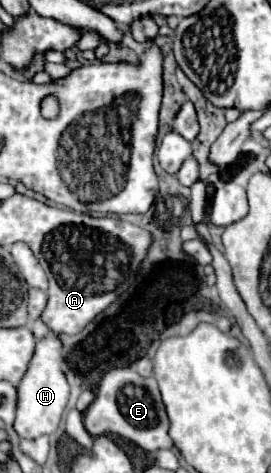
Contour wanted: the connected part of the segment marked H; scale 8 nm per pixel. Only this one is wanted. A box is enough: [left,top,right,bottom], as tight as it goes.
[16,333,70,439]

